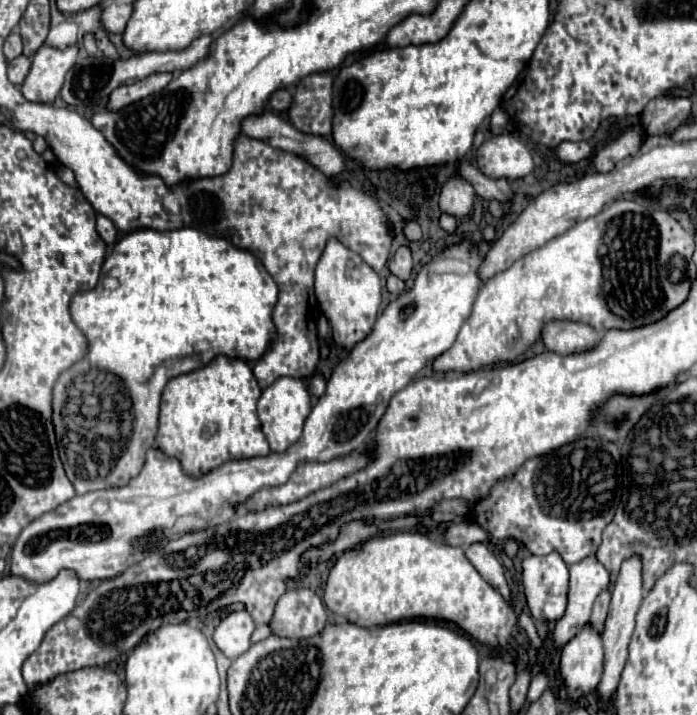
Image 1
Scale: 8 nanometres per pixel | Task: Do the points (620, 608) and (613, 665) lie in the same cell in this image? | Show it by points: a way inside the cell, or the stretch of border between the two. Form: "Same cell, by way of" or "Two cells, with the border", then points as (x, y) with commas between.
Same cell, by way of (611, 649)

